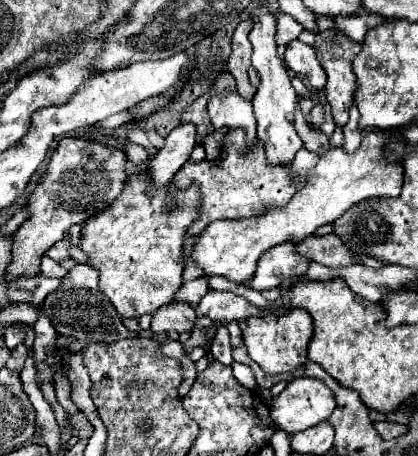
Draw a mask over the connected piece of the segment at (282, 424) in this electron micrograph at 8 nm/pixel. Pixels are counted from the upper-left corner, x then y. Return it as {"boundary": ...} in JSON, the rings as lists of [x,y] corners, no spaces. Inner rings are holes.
{"boundary":[[[294,378],[292,382],[288,382],[288,386],[282,390],[280,396],[272,398],[272,402],[270,402],[270,418],[274,420],[274,424],[280,430],[284,430],[284,432],[288,432],[292,436],[292,434],[302,432],[302,430],[306,430],[310,426],[316,426],[318,422],[328,420],[334,408],[336,408],[334,394],[322,380]]]}

